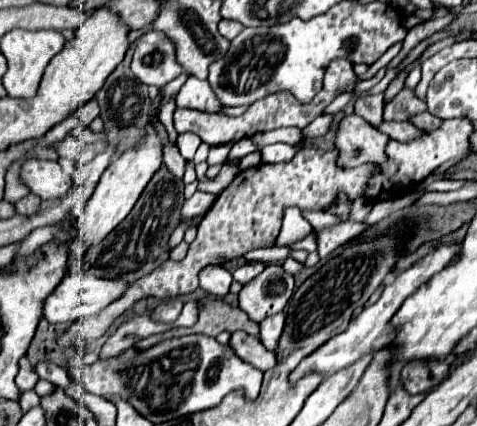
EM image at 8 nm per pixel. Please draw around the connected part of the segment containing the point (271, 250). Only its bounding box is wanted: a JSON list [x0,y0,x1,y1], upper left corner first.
[244,247,290,263]

